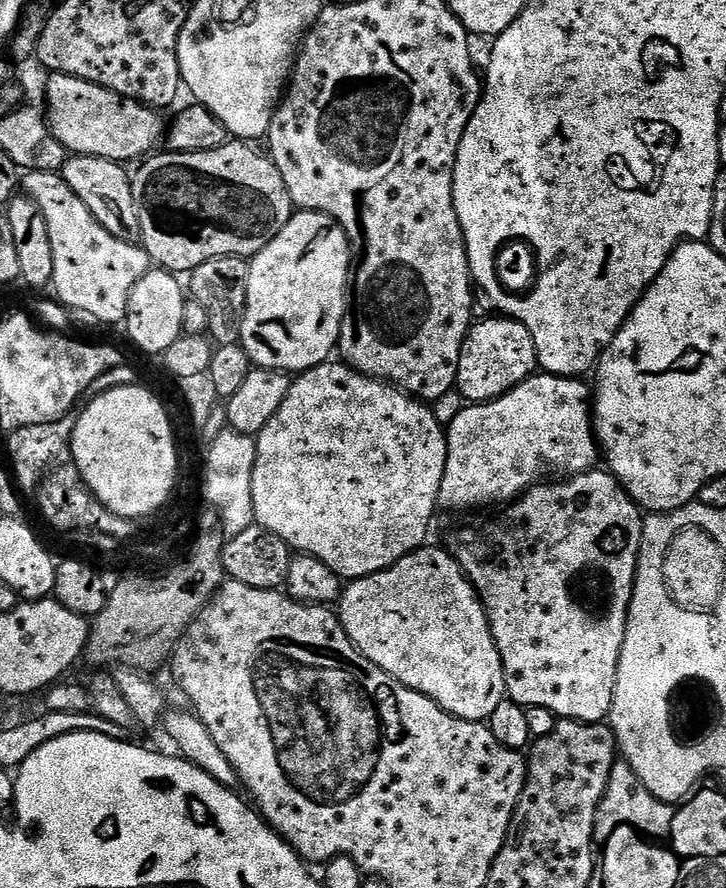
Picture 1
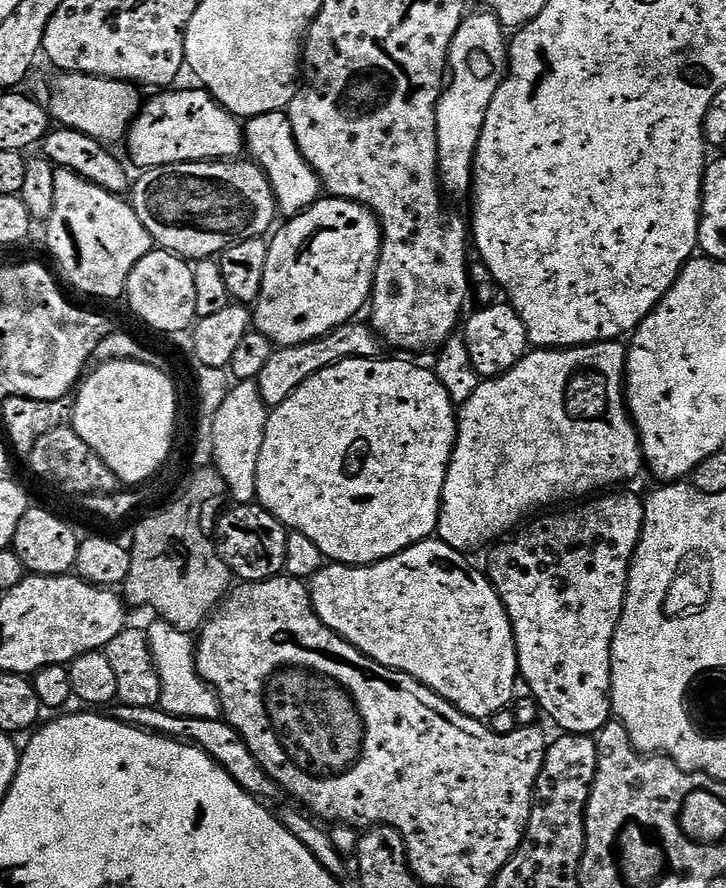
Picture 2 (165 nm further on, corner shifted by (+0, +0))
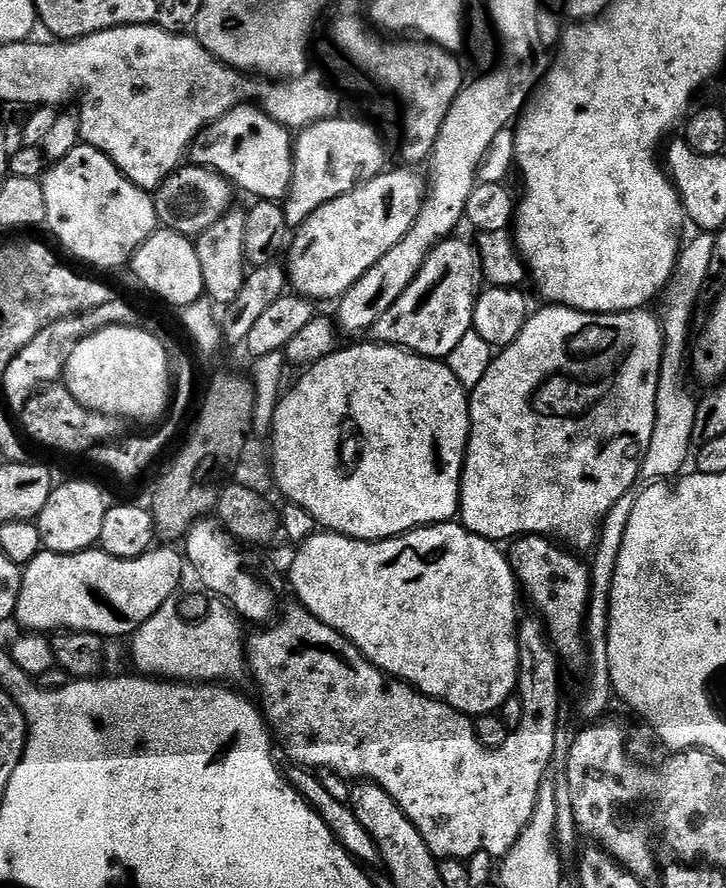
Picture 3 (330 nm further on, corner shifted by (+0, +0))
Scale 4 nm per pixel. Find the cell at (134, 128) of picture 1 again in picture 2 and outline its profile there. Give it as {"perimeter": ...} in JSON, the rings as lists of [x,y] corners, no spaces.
{"perimeter":[[[205,88],[164,90],[145,103],[136,115],[126,137],[128,152],[137,169],[147,170],[195,160],[231,160],[246,148],[246,128],[230,110],[223,107]]]}

